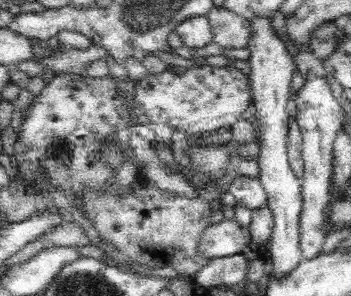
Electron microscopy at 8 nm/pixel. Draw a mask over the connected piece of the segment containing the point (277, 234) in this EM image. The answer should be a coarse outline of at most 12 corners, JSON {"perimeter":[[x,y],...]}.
{"perimeter":[[252,17],[259,180],[273,215],[268,275],[303,260],[286,105],[297,67],[272,17]]}

